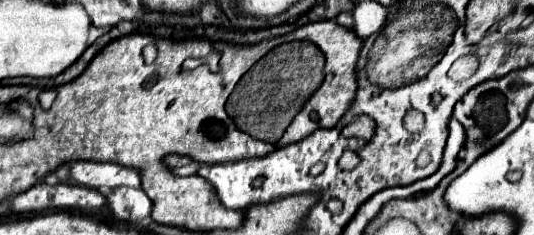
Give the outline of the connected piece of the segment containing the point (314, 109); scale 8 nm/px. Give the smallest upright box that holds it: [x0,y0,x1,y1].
[275,19,361,147]

